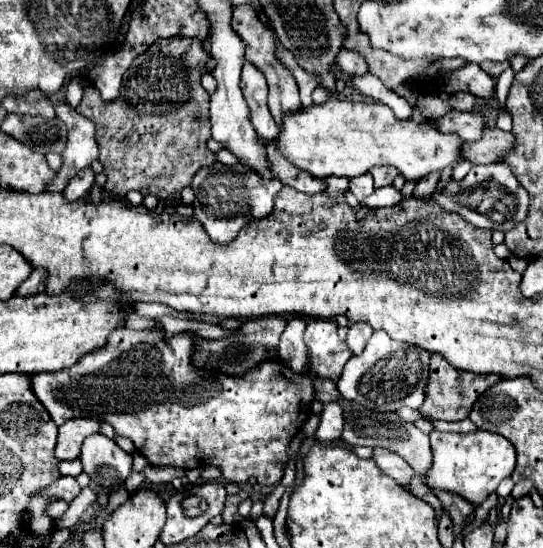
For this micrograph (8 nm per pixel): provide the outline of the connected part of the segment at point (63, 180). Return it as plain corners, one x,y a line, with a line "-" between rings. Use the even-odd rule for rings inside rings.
66,103
56,105
56,117
60,117
68,127
68,143
62,151
62,167
56,171
56,179
46,187
48,193
64,191
72,177
76,177
82,169
90,167
92,161
98,159
94,125
86,117
76,115
76,111

